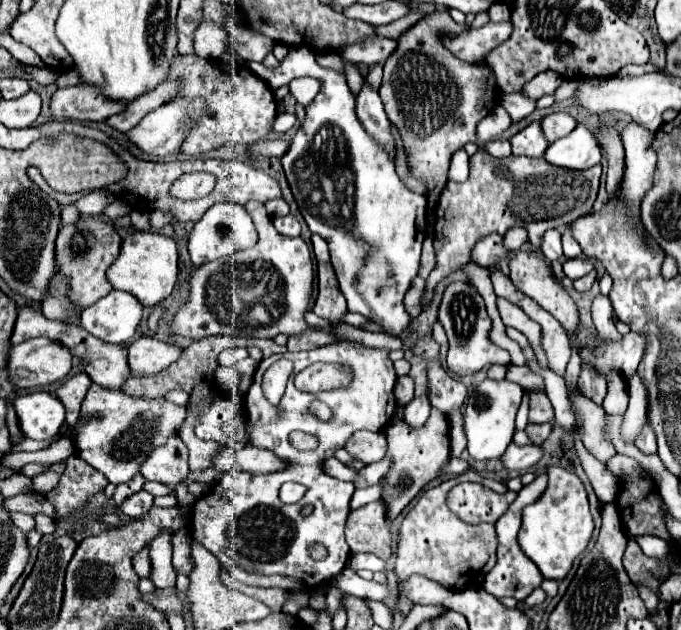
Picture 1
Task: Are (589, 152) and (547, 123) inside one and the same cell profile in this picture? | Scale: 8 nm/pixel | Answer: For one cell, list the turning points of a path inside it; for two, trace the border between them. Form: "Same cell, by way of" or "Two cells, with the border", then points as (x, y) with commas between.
Two cells, with the border (550, 143), (556, 142), (558, 139), (564, 138), (567, 134), (570, 134), (578, 126), (578, 123)

